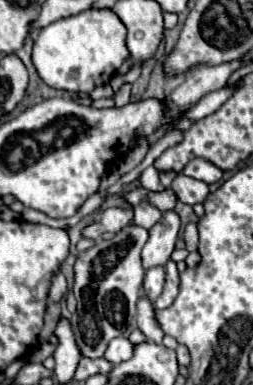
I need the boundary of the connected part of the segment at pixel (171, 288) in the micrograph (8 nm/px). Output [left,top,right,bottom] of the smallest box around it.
[155,260,179,308]

